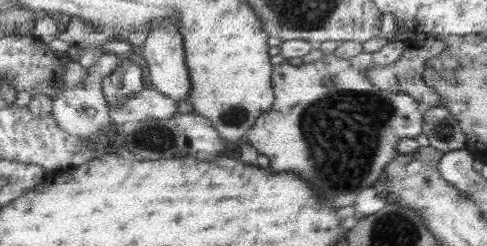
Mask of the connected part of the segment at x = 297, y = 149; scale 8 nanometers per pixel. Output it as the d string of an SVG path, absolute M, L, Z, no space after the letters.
M390 41L379 51L360 53L354 58L324 54L313 63L292 66L286 61L275 66L273 86L275 102L267 113L248 130L248 140L270 160L270 169L276 172L292 170L312 182L324 196L324 200L336 209L356 205L364 190L373 188L383 176L388 164L400 154L398 145L403 138L416 138L424 132L425 106L419 99L406 93L383 91L366 77L374 66L396 64L403 57L407 41Z

